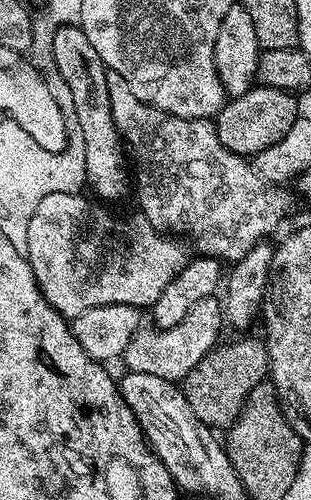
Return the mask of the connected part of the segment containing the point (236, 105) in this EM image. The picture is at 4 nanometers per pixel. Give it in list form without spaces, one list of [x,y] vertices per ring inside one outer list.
[[[255,85],[248,93],[231,98],[218,112],[214,123],[220,145],[243,157],[253,157],[268,149],[268,145],[276,145],[294,124],[294,99],[291,92],[261,85]]]

